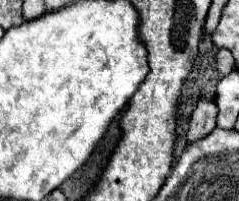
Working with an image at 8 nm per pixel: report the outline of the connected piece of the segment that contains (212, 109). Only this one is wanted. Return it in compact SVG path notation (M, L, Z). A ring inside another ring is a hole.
M199 98L193 114L191 114L191 122L189 122L189 132L187 132L187 140L195 142L199 138L205 138L213 128L215 128L215 118L217 118L217 106L213 100L207 98Z

